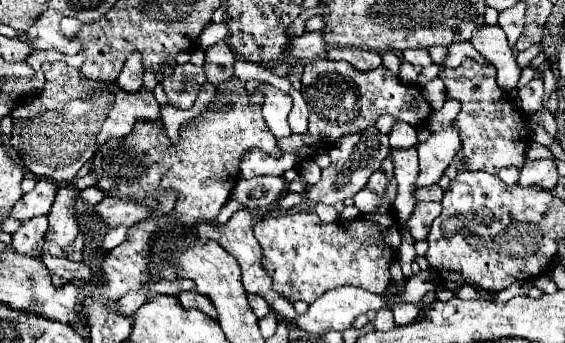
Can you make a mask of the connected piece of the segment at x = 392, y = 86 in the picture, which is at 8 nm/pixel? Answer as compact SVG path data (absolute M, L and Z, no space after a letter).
M316 59L304 65L300 91L310 109L308 131L304 135L290 135L278 139L282 157L276 159L278 163L282 163L284 171L295 168L297 162L303 159L312 158L312 155L318 153L318 149L332 147L340 137L360 133L372 127L380 115L392 115L394 119L410 123L412 127L420 127L432 113L432 107L422 97L420 87L408 87L390 69L382 65L370 71L356 71L346 61Z

